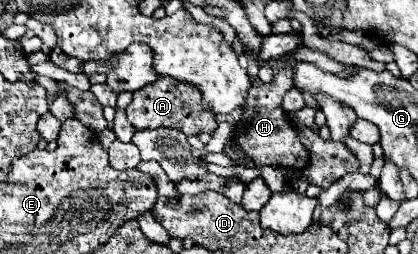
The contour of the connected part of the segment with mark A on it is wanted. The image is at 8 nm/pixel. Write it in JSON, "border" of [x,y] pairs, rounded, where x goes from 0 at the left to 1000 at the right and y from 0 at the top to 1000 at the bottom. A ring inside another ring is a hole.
{"border":[[[383,303],[373,327],[344,339],[316,366],[316,398],[301,421],[306,476],[325,508],[378,508],[378,500],[411,500],[435,508],[445,531],[478,531],[478,524],[512,524],[522,508],[517,445],[483,413],[483,382],[455,390],[464,374],[445,374],[445,358],[464,358],[464,335],[440,319],[421,319],[411,303]]]}

